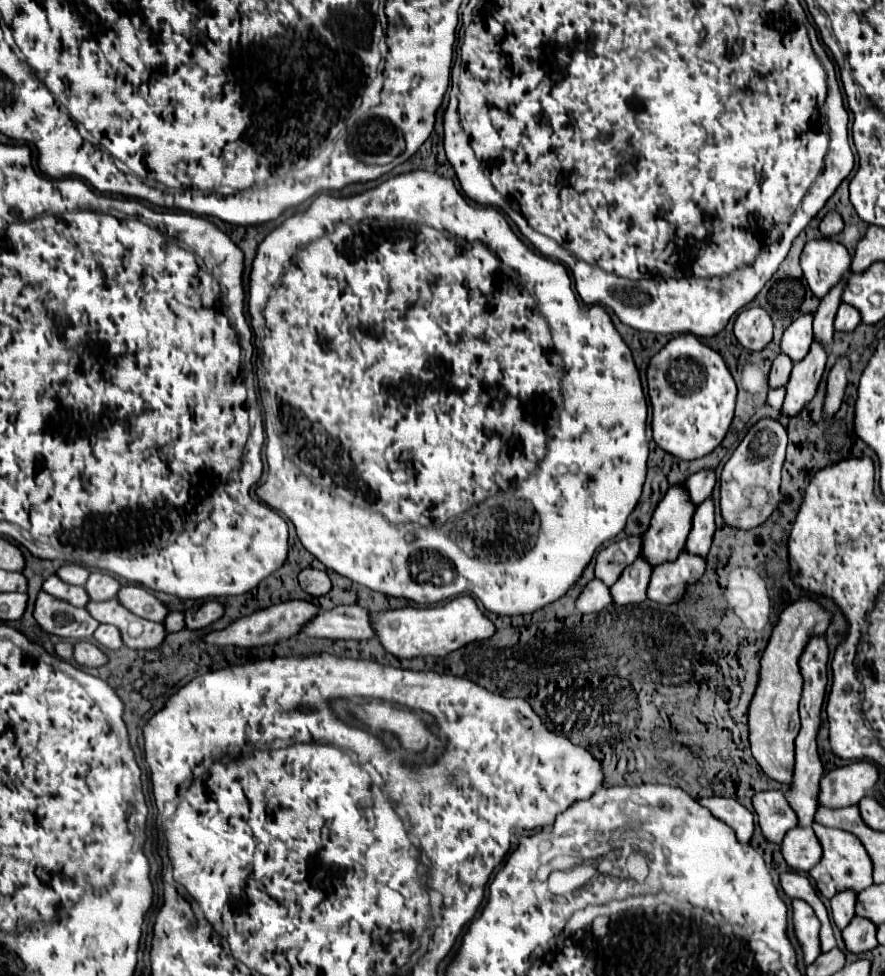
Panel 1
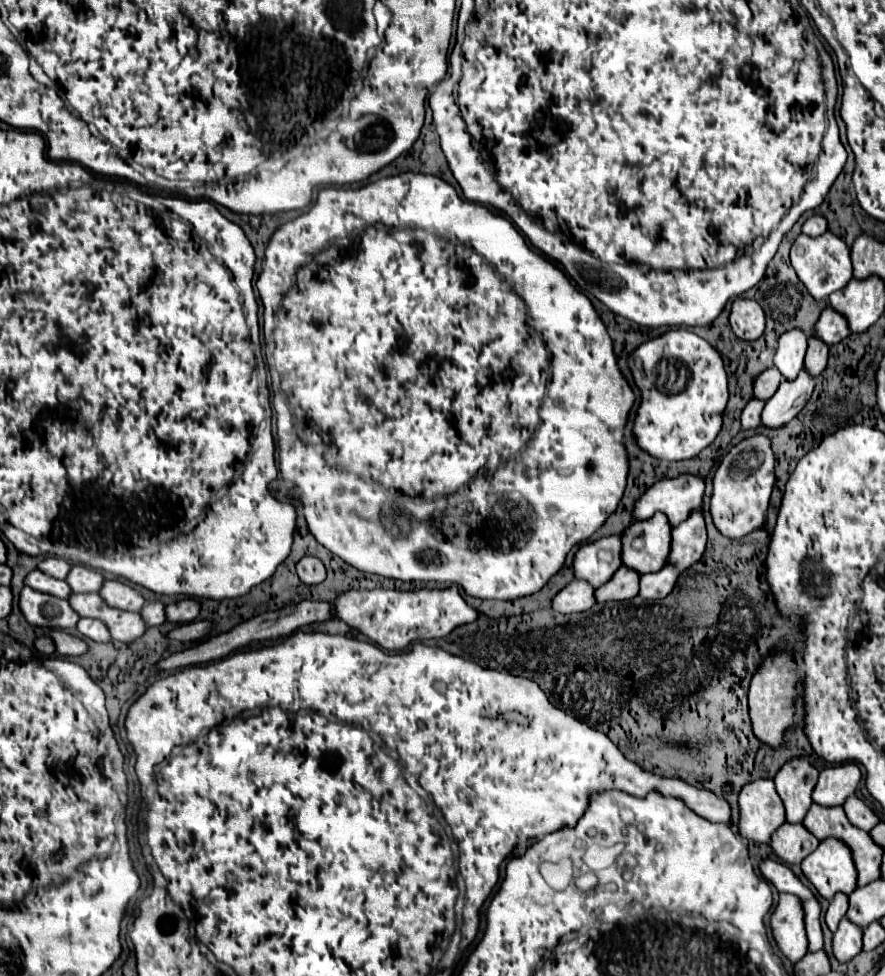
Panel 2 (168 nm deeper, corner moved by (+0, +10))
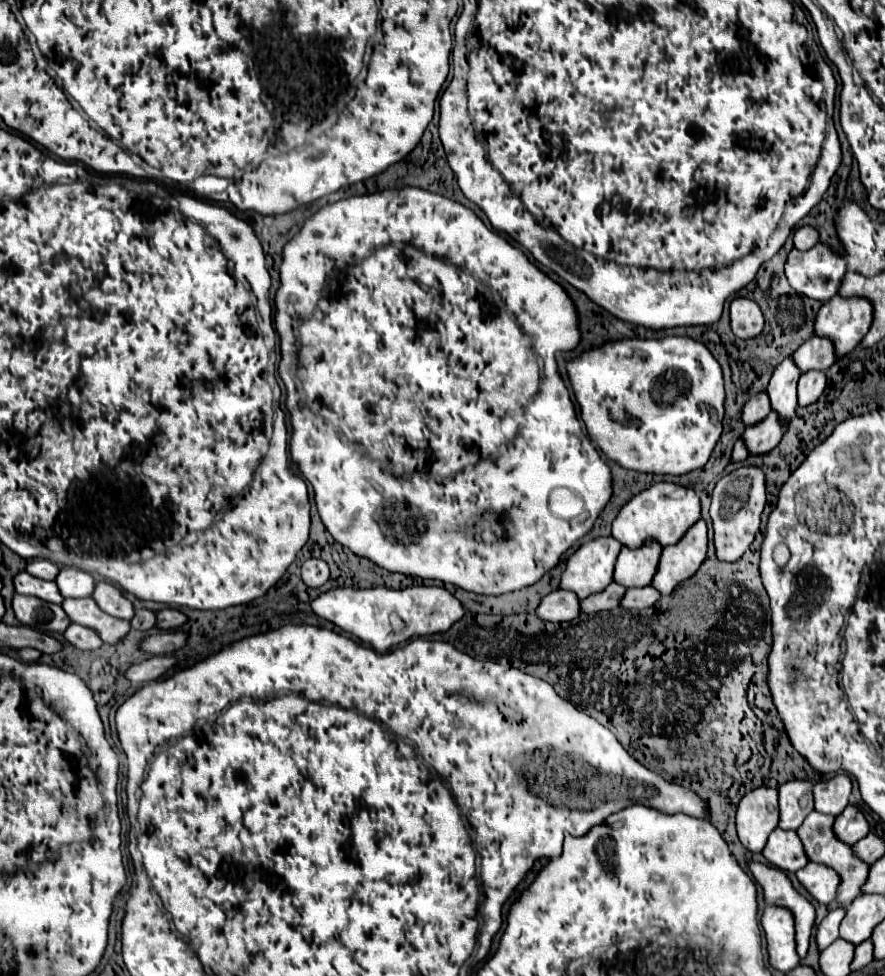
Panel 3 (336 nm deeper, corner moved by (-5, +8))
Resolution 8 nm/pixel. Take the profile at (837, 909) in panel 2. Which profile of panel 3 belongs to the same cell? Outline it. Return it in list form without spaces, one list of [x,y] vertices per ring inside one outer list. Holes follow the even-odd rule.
[[[835,908],[835,910],[831,910],[831,912],[823,918],[823,922],[817,926],[815,940],[817,940],[817,948],[819,948],[819,950],[825,950],[831,942],[837,940],[837,936],[839,936],[839,924],[841,924],[843,916],[845,916],[845,910],[843,910],[843,908]]]

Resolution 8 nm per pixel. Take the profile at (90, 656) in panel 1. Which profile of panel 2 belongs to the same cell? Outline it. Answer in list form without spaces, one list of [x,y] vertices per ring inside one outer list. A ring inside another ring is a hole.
[[[52,630],[50,636],[56,642],[56,650],[62,656],[82,656],[88,652],[88,644],[74,634],[68,634],[64,630]]]

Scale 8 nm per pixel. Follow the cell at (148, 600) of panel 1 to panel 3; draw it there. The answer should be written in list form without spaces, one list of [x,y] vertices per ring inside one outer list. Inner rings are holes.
[[[97,582],[95,590],[91,594],[91,598],[97,602],[97,606],[115,616],[115,618],[123,618],[123,620],[131,620],[131,616],[135,614],[133,604],[121,594],[121,590],[109,582]]]

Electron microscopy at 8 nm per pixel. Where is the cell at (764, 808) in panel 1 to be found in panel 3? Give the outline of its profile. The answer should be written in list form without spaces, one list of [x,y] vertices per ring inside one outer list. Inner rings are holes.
[[[757,788],[747,792],[737,806],[737,834],[741,844],[751,852],[761,852],[767,836],[777,828],[777,790]]]

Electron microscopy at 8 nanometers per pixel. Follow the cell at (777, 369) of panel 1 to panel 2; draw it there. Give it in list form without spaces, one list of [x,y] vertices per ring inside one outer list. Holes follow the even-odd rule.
[[[776,366],[764,370],[756,382],[754,382],[754,398],[760,398],[760,400],[768,400],[780,386],[782,382],[782,374],[778,374]]]

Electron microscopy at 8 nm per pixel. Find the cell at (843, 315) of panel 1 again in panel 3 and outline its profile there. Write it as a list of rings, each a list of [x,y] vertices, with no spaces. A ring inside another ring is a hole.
[[[811,336],[811,340],[807,340],[807,344],[801,344],[793,354],[793,362],[801,374],[809,370],[827,372],[835,358],[837,356],[831,352],[831,344],[827,344],[827,340],[819,340],[819,336]]]

